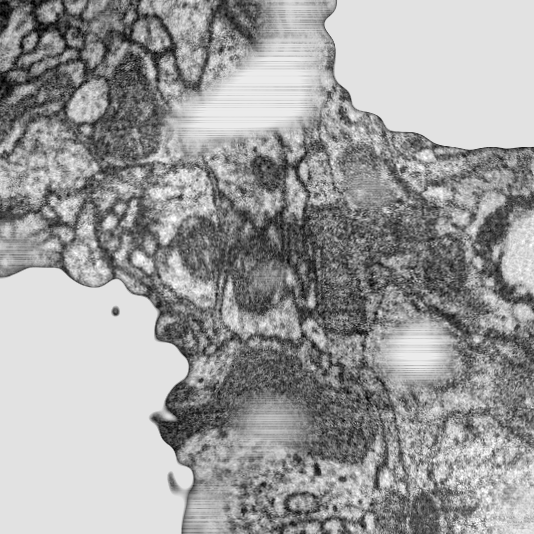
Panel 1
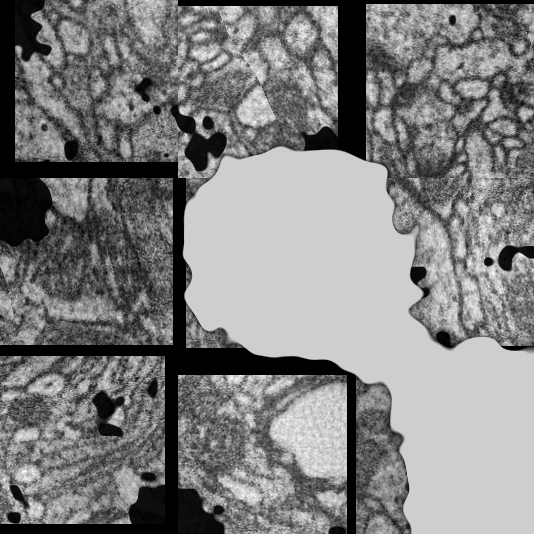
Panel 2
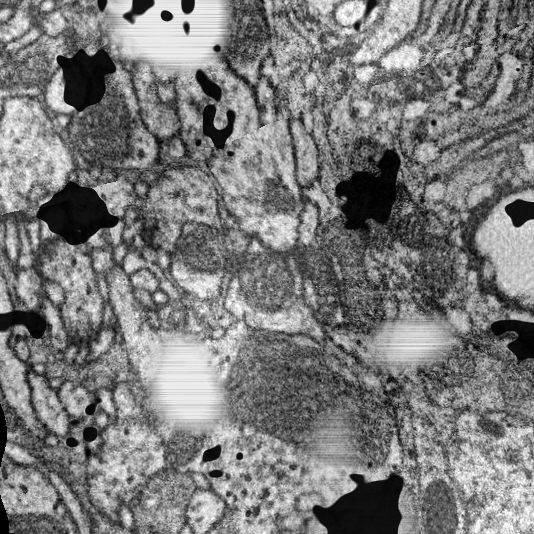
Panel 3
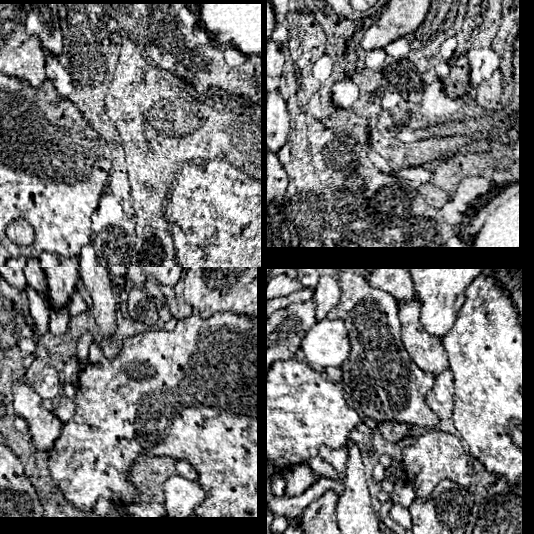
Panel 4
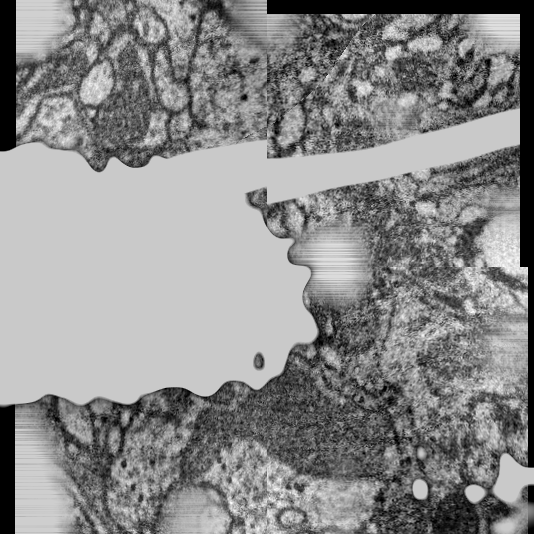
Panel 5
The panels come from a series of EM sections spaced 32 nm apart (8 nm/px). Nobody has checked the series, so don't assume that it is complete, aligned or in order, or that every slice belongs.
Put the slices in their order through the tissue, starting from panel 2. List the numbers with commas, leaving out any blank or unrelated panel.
2, 3, 5, 1, 4

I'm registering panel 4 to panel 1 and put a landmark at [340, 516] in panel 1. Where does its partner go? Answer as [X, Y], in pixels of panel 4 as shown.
[56, 249]

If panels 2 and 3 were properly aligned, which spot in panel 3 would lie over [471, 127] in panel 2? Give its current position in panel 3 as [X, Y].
[114, 284]

